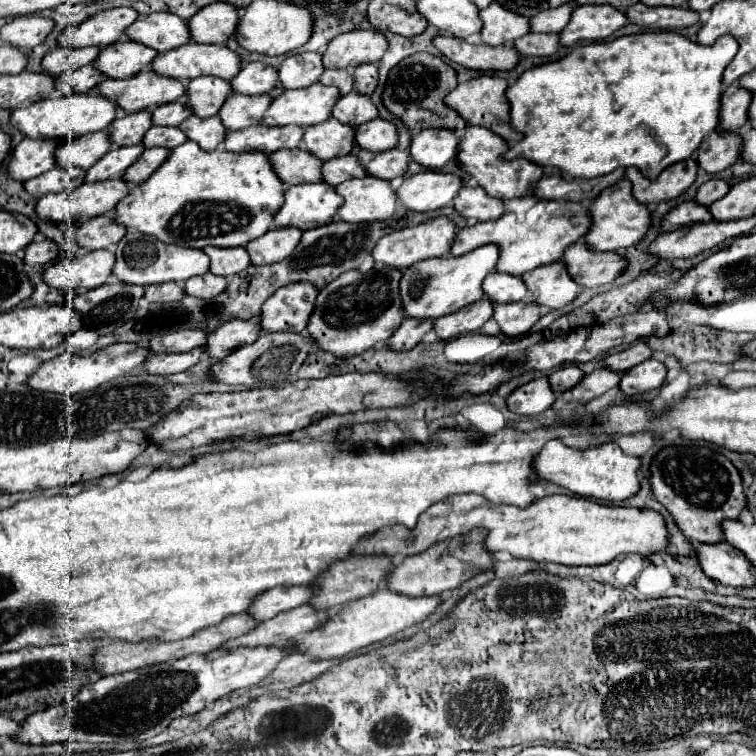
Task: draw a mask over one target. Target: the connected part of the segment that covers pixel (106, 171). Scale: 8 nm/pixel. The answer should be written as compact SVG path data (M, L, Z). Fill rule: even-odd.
M130 145L130 147L118 147L108 151L94 167L88 169L88 183L92 181L104 181L114 179L116 175L122 175L144 151L144 145Z

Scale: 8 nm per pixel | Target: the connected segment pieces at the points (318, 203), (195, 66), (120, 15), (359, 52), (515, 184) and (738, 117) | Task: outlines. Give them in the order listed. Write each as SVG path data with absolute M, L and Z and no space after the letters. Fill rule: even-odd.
M304 183L288 187L284 207L276 215L278 227L312 229L332 223L344 199L328 183Z
M186 43L172 51L160 53L152 69L164 77L194 79L200 75L214 75L220 79L234 79L242 69L242 59L226 45Z
M116 7L96 13L84 23L70 27L62 33L62 47L108 47L124 37L126 29L138 19L138 11L132 7Z
M356 29L332 39L324 53L326 69L352 69L362 63L378 63L388 49L382 31Z
M468 127L466 133L462 135L460 139L460 145L458 145L458 163L464 171L468 171L480 187L484 187L488 191L488 195L496 197L496 199L522 199L522 197L528 197L532 191L532 187L542 179L544 175L544 167L536 165L536 163L528 163L528 159L504 159L504 153L508 151L508 143L488 131L486 127Z
M736 83L726 87L722 93L722 109L720 109L720 127L732 127L738 131L748 121L748 111L752 103L752 93Z

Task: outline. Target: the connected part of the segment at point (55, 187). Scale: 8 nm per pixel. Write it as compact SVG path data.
M56 165L52 171L46 171L44 175L38 175L36 179L30 179L24 183L28 193L40 197L46 193L58 193L58 191L70 191L78 185L82 185L86 179L84 169L64 169Z

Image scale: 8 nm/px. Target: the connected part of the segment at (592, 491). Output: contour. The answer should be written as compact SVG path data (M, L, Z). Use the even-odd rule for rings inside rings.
M550 439L542 451L532 459L532 471L546 481L552 481L560 487L566 487L574 495L602 499L602 501L622 501L632 497L640 489L638 479L640 459L632 455L624 455L622 449L608 441L598 447L574 449L562 443L562 439Z

